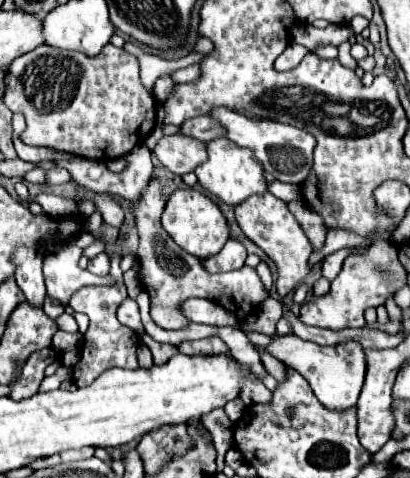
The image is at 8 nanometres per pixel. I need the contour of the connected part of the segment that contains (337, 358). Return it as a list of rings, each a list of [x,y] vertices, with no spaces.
[[[278,336],[270,346],[256,346],[258,352],[268,352],[282,360],[286,366],[296,368],[314,390],[316,398],[326,406],[326,410],[342,412],[356,404],[356,398],[360,396],[364,374],[366,374],[366,362],[364,362],[364,348],[356,342],[340,344],[340,346],[318,346],[314,342],[304,342],[298,336]]]

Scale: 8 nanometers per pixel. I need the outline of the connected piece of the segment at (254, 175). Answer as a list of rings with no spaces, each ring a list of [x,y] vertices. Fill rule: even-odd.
[[[214,138],[206,144],[206,152],[208,158],[194,170],[198,176],[198,182],[202,184],[204,190],[208,190],[210,194],[218,196],[220,200],[224,200],[230,206],[240,204],[242,200],[246,200],[252,194],[262,194],[266,192],[266,180],[262,176],[262,166],[252,158],[252,152],[246,148],[238,148],[232,146],[232,142],[224,140],[224,138]]]

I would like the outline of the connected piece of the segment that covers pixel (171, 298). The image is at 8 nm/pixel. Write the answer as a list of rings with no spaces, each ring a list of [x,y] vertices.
[[[150,180],[146,192],[142,194],[140,202],[134,206],[136,210],[136,226],[140,232],[140,248],[138,248],[138,276],[142,288],[150,296],[150,316],[152,320],[164,328],[164,330],[180,330],[190,326],[190,320],[182,314],[180,306],[188,298],[206,298],[224,310],[232,312],[236,318],[244,320],[248,314],[252,314],[266,298],[268,290],[264,288],[262,280],[258,278],[254,268],[240,268],[236,272],[226,274],[208,274],[204,272],[204,264],[200,258],[188,254],[182,250],[162,228],[160,216],[164,210],[164,196],[160,192],[160,184],[156,180]]]

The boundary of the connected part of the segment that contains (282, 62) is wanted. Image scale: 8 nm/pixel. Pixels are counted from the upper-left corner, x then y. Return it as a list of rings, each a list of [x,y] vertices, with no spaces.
[[[290,44],[276,60],[276,70],[290,70],[292,66],[298,66],[300,60],[304,58],[304,54],[308,54],[308,48],[298,46],[298,44]]]

